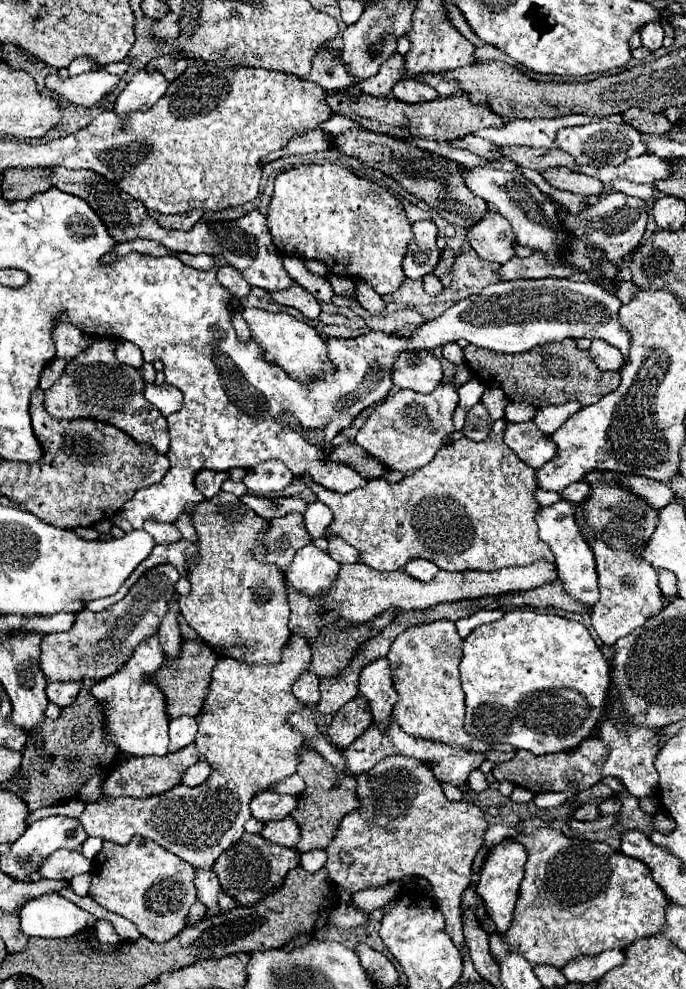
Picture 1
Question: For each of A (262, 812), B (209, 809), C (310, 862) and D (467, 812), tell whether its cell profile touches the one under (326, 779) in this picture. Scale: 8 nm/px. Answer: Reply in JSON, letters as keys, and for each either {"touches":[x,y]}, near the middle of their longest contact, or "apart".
{"A":{"touches":[296,806]},"B":{"touches":[300,758]},"C":{"touches":[312,849]},"D":{"touches":[347,813]}}

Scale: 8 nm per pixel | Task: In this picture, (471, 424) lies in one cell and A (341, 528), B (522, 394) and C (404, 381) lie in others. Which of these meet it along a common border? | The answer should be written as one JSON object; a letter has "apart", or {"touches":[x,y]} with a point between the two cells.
{"A":{"touches":[481,439]},"B":"apart","C":"apart"}

